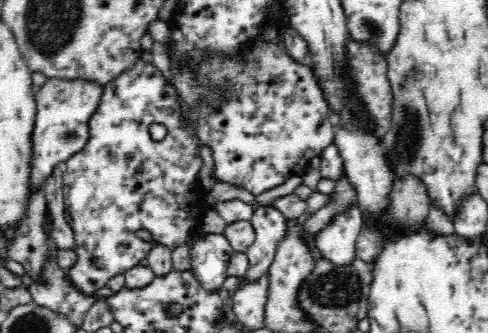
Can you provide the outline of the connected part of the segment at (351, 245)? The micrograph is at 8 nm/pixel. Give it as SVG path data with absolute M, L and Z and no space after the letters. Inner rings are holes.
M356 203L338 210L332 220L312 239L313 247L334 264L350 264L356 257L356 242L363 228Z

